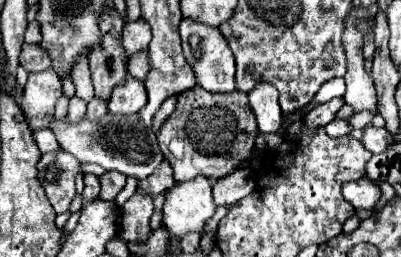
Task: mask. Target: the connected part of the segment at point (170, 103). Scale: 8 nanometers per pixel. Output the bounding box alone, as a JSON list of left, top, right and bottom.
[152,95,177,134]

